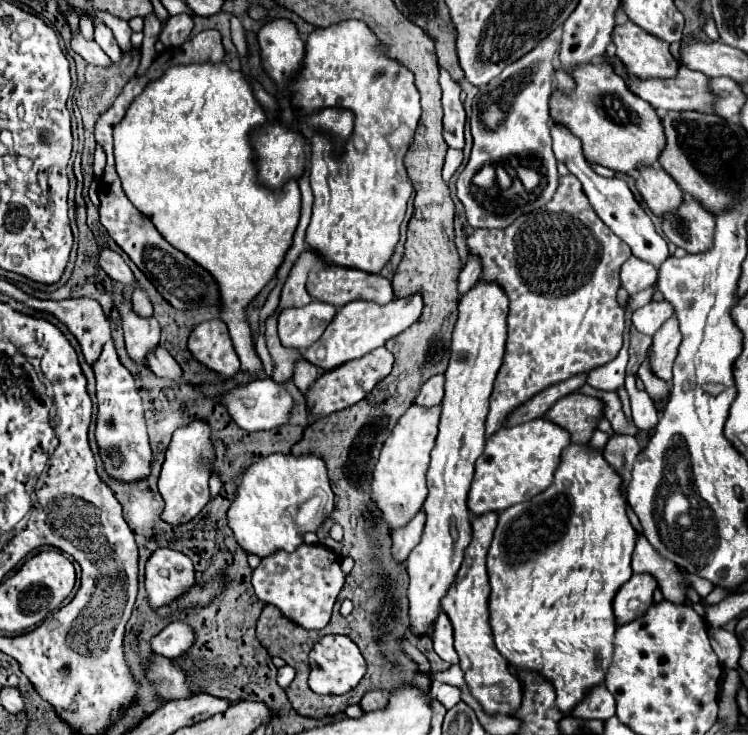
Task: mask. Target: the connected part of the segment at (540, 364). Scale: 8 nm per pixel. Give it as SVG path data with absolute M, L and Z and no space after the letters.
M574 175L560 177L556 195L542 209L520 215L506 229L476 229L466 239L466 245L470 255L480 257L480 279L498 283L510 299L504 363L494 381L486 421L486 437L492 437L500 429L506 415L538 391L558 381L566 381L572 375L588 373L594 367L606 365L618 355L624 333L624 309L616 301L616 291L620 289L618 273L622 263L632 253L630 247L598 219Z

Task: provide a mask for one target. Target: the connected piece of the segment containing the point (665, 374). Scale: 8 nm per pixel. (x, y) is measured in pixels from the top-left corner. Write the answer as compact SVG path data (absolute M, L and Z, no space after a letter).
M676 317L668 319L658 333L654 333L652 337L652 347L650 347L650 357L648 357L648 365L652 369L652 373L664 381L670 381L672 377L672 365L674 359L678 355L678 345L682 341L682 335L678 331L678 321Z

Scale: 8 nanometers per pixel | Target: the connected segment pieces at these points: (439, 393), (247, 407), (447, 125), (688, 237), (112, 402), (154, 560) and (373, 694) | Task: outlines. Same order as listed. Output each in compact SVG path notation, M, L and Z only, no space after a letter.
M434 375L422 385L414 403L422 407L434 407L440 405L442 397L444 397L444 375Z
M258 379L258 381L250 381L244 387L232 389L230 395L224 399L224 403L234 423L248 433L272 431L272 429L288 425L292 417L292 409L294 409L292 395L286 391L284 385L278 385L272 379Z
M440 69L440 87L442 87L442 109L444 109L444 141L452 149L464 149L464 105L460 101L460 85Z
M684 197L682 205L662 215L662 233L688 253L708 251L714 237L714 215L698 201Z
M108 341L104 351L94 365L96 373L96 399L98 399L98 415L96 415L96 443L100 449L100 459L104 463L104 471L116 481L142 481L142 477L150 475L152 467L152 449L148 443L142 401L138 389L134 387L134 379L126 367L118 361L114 343Z
M158 549L152 553L152 557L146 563L144 585L146 585L150 605L154 609L158 609L162 605L170 605L170 601L174 601L174 597L182 597L182 593L186 593L186 589L190 589L190 585L194 585L192 561L184 553L178 553L174 549Z
M370 691L362 697L362 701L358 703L364 711L374 711L374 709L382 709L386 705L386 693L382 691Z

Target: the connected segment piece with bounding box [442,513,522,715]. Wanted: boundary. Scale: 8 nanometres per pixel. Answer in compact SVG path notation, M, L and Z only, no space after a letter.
M486 513L474 517L472 529L474 537L470 547L466 549L464 563L458 571L458 577L446 597L442 599L442 609L450 617L454 627L454 647L460 655L460 667L464 671L464 679L470 687L470 693L480 701L486 713L506 713L512 715L522 701L522 685L516 675L508 669L508 661L498 653L492 637L492 629L488 623L488 571L486 571L486 553L492 543L492 535L496 529L498 513Z

